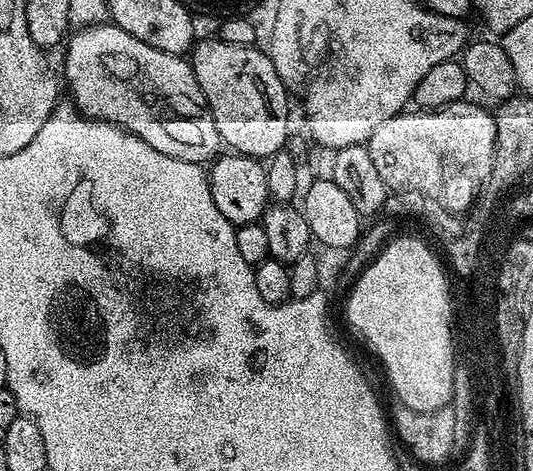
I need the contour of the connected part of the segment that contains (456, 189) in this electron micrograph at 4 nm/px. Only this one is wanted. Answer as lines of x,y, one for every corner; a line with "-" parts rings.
466,102
437,109
407,110
376,125
368,146
386,187
398,189
412,185
433,195
443,207
461,210
467,200
466,191
472,187
468,178
485,165
484,153
488,151
490,136
494,135
490,119
483,115
486,107

